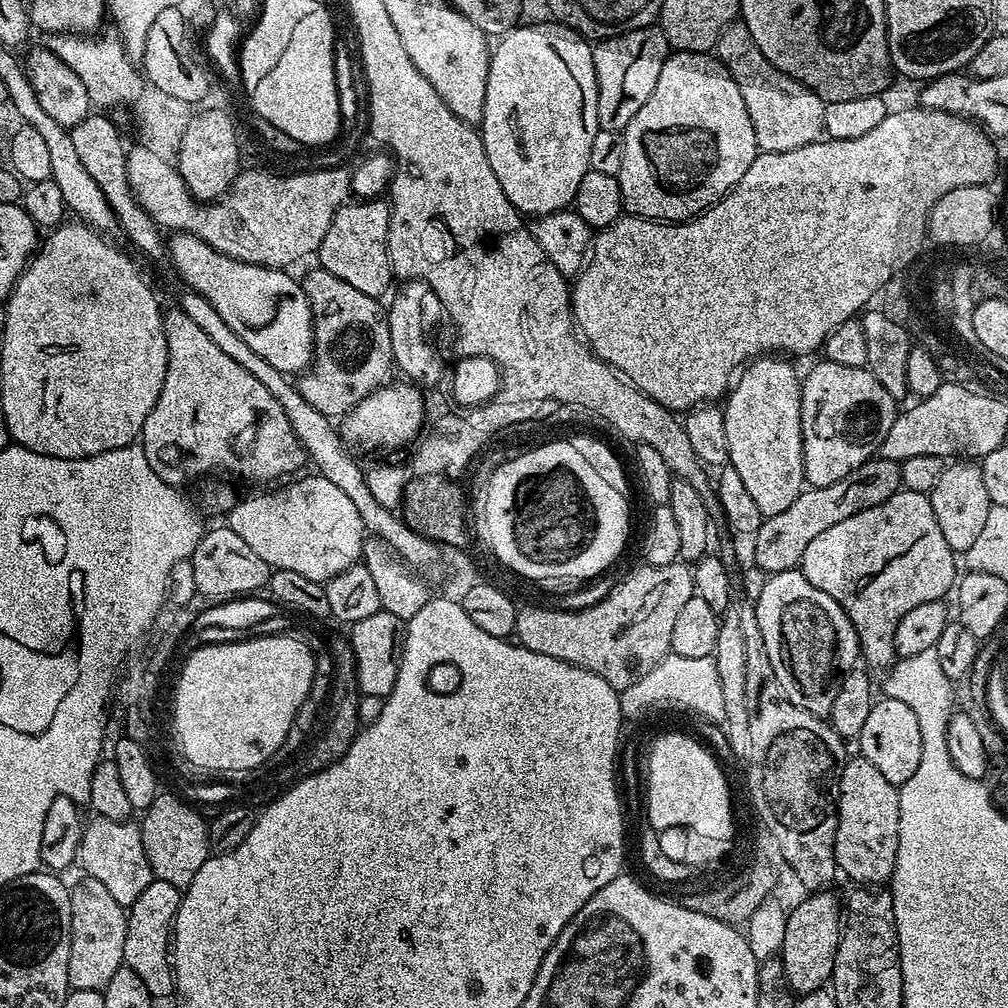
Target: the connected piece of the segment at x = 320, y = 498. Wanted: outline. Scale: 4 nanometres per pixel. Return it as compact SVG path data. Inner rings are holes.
M319 474L294 481L289 481L290 484L274 492L266 492L248 500L239 499L229 509L226 524L271 569L292 570L305 575L310 581L325 584L334 575L361 561L366 543L366 529L354 502L334 482Z

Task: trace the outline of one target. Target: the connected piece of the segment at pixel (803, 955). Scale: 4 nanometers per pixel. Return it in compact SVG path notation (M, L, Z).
M816 890L805 896L808 897L798 901L787 913L784 922L784 937L778 957L784 963L788 985L796 994L821 991L831 981L834 970L834 954L838 950L842 927L842 904L841 901L840 904L836 901L836 896L832 890Z

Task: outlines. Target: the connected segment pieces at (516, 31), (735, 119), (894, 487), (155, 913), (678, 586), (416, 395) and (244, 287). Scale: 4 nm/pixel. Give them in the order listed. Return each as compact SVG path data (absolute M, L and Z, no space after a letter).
M524 22L495 41L488 61L486 106L478 125L490 170L502 186L502 194L528 218L563 212L575 201L578 182L590 171L590 146L600 129L593 45L573 28L551 23Z
M673 51L667 62L662 66L662 74L658 74L658 83L654 86L654 94L646 98L646 106L630 118L630 122L623 130L626 151L622 158L622 170L618 177L620 193L624 203L624 212L641 216L647 220L659 220L661 222L683 222L691 220L693 216L700 215L707 208L712 208L732 187L750 170L750 162L758 154L756 139L754 138L754 126L750 126L750 114L746 114L746 102L742 102L742 90L738 90L738 82L730 75L727 68L716 59L715 55L703 52L678 52Z
M877 455L858 466L856 472L846 474L846 478L830 482L830 486L805 487L798 498L794 498L794 503L782 510L782 514L767 517L756 531L754 564L767 574L796 568L806 554L806 546L810 546L810 542L814 542L818 534L830 530L830 526L838 526L838 522L843 522L846 518L854 518L854 514L862 510L870 510L870 506L886 502L893 494L901 491L900 466L899 460L887 460L885 456Z
M154 878L150 886L146 886L142 894L138 894L138 902L134 902L132 907L127 909L124 967L134 970L134 974L142 978L152 997L173 994L176 987L174 964L170 959L170 941L174 936L176 911L181 895L181 889L170 886L170 882Z
M677 562L666 566L644 564L639 567L625 580L618 581L609 590L608 596L602 597L597 604L580 608L577 612L567 612L564 608L539 608L536 604L529 608L517 607L514 636L520 647L590 670L598 674L598 678L606 678L606 682L610 682L610 686L617 690L634 686L634 682L650 674L650 670L654 670L654 666L658 666L658 662L671 653L670 633L674 630L674 621L682 606L686 606L694 594L692 568L687 563Z
M412 382L392 383L385 383L366 398L362 398L343 417L342 436L349 445L372 446L378 442L408 442L412 439L415 441L421 435L425 393Z
M181 232L173 235L173 240L169 239L166 244L166 252L170 257L172 255L172 264L176 267L176 272L185 280L187 287L202 296L202 298L208 300L210 306L218 312L218 317L222 318L223 322L226 322L230 326L231 330L234 330L238 334L239 338L242 338L243 342L246 342L247 346L250 346L254 350L255 354L261 355L262 358L274 366L275 370L283 372L285 374L299 374L309 367L312 363L312 357L314 355L314 345L312 342L312 311L310 310L310 302L306 298L304 293L304 285L299 279L296 280L291 276L291 271L283 268L267 268L261 264L248 264L245 260L235 260L233 256L227 256L222 254L216 248L212 248L205 242L200 240L196 236L191 236L189 232Z

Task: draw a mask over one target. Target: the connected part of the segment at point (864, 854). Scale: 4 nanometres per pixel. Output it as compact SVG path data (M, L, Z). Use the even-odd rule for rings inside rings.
M863 758L849 759L840 779L840 801L836 804L834 858L837 869L860 886L884 886L894 874L898 858L900 794L897 785L886 782L878 766Z

